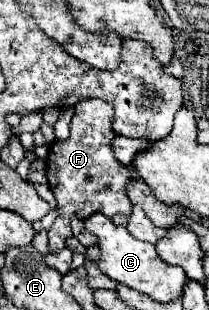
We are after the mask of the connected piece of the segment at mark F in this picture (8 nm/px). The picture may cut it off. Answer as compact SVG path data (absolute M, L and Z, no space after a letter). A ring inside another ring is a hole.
M87 98L75 104L75 114L71 120L71 136L67 140L57 140L49 146L47 156L47 180L57 200L57 220L49 230L49 252L59 252L67 248L67 238L71 236L69 220L79 216L79 220L89 218L95 212L105 216L125 214L133 210L131 200L127 198L127 186L137 180L133 168L123 166L113 154L113 140L117 138L111 118L113 108L99 98Z

